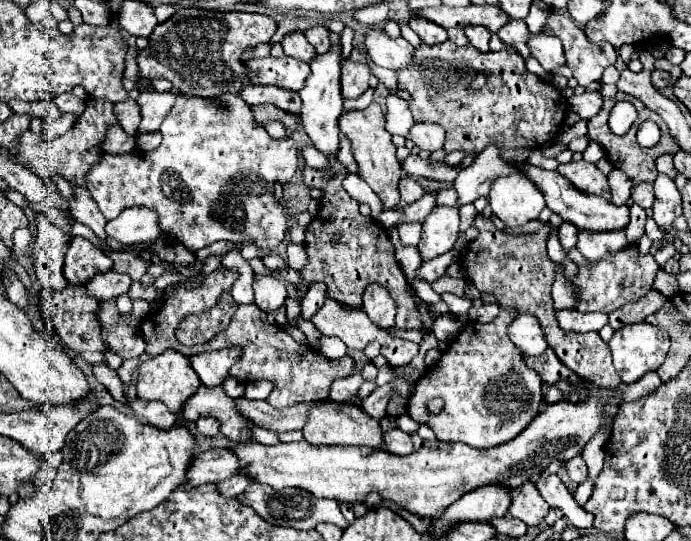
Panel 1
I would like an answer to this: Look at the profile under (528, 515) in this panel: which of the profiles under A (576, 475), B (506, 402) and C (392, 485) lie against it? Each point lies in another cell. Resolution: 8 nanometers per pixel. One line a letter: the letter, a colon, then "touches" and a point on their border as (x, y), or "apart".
A: apart
B: apart
C: touches (521, 485)

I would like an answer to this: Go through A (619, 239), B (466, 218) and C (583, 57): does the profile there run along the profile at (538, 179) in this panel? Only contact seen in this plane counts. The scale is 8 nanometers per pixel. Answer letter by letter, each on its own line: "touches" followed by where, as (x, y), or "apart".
A: touches (601, 230)
B: apart
C: apart

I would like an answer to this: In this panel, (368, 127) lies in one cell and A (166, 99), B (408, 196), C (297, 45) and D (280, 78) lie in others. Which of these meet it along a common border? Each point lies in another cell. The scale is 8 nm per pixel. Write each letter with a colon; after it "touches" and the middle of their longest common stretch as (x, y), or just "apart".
A: apart
B: touches (398, 189)
C: apart
D: apart

